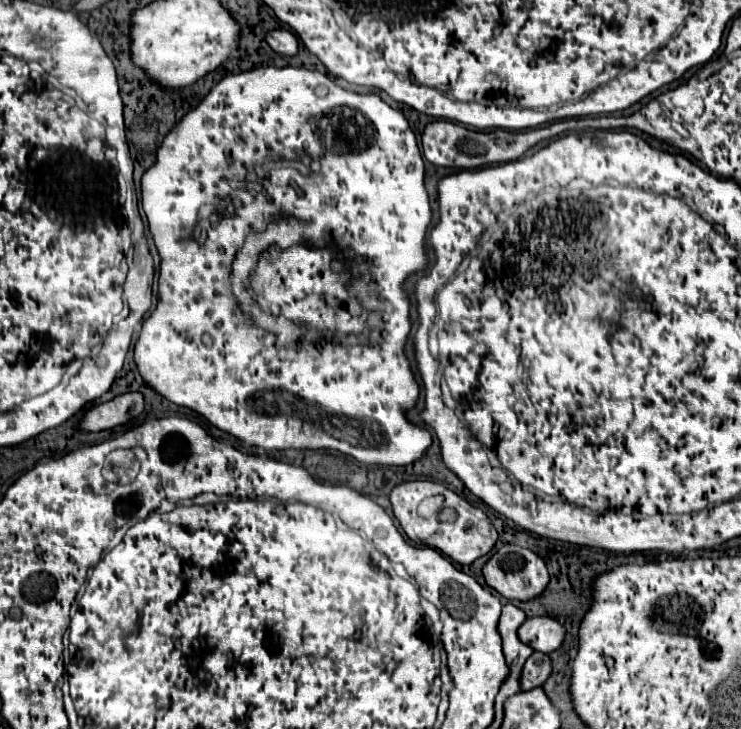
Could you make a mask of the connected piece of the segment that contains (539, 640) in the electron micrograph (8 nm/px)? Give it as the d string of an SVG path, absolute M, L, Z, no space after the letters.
M535 616L535 618L527 618L517 634L521 642L533 646L539 652L549 654L563 644L567 630L559 620L551 616Z

